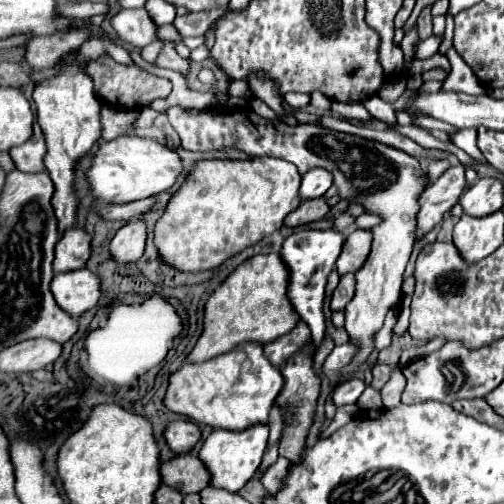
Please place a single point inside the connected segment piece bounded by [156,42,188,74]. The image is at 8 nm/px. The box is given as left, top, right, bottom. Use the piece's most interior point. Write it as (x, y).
(169, 58)

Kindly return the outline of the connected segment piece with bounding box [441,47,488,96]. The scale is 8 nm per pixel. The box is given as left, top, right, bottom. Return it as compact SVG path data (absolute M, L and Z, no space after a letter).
M454 47L448 50L448 60L452 64L452 70L444 82L444 88L441 91L455 91L464 92L464 94L474 94L474 96L480 96L480 94L486 94L488 90L480 84L480 80L476 78L476 74L472 72L472 68L460 58L460 54L456 52Z

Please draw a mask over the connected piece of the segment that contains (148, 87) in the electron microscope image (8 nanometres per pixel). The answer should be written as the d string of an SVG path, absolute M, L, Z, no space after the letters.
M100 56L96 60L86 62L86 66L82 66L84 72L92 78L94 82L94 94L102 104L110 104L110 108L120 108L120 110L140 110L144 106L148 106L152 100L156 98L166 98L170 94L170 80L166 78L158 78L150 72L144 72L142 68L138 68L136 64L126 66L126 64L118 64L114 58L110 56Z

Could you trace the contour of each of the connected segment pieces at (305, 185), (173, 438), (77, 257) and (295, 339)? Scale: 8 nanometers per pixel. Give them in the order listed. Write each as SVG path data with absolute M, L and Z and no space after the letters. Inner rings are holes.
M312 168L302 176L302 186L300 186L300 198L320 198L326 194L326 190L332 186L332 174L324 168Z
M174 420L168 424L164 438L176 454L182 454L196 446L196 442L200 440L200 428L190 420Z
M84 228L66 230L56 244L54 274L84 268L90 258L90 242L92 236Z
M304 320L298 322L298 326L290 332L290 334L284 334L280 336L278 340L270 342L264 346L264 354L268 356L268 360L282 368L284 362L290 358L290 354L296 354L296 350L300 350L304 344L310 342L310 330L308 330L308 324Z

